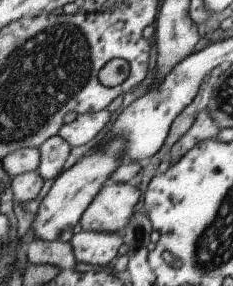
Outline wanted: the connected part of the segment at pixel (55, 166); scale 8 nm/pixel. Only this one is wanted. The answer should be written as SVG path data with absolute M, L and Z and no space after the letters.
M55 135L49 137L38 150L40 160L37 174L43 181L56 179L70 154L70 146L59 135Z

